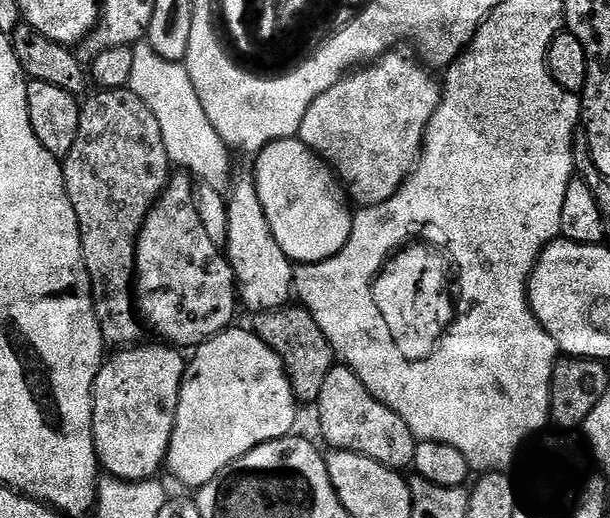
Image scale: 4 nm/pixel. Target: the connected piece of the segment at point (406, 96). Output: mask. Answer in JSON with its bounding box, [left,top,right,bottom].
[298,51,441,208]

